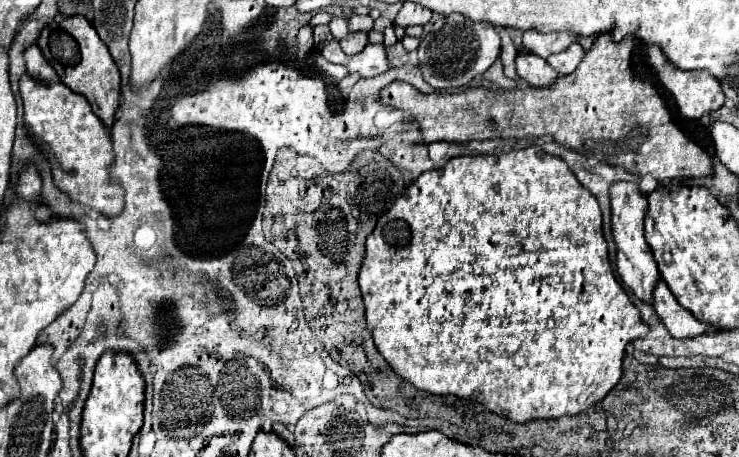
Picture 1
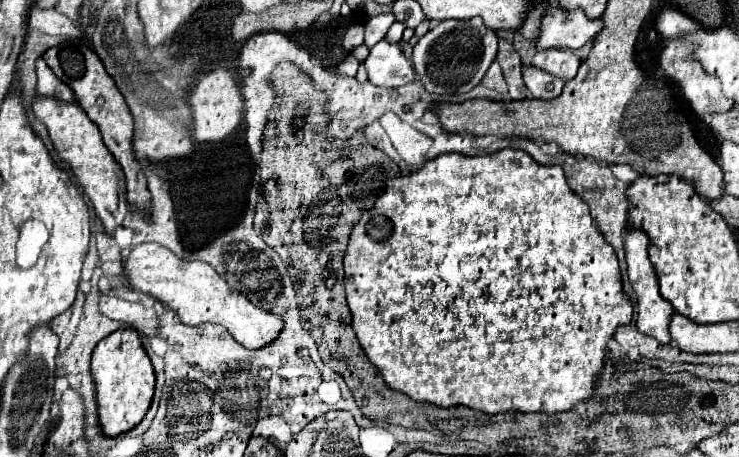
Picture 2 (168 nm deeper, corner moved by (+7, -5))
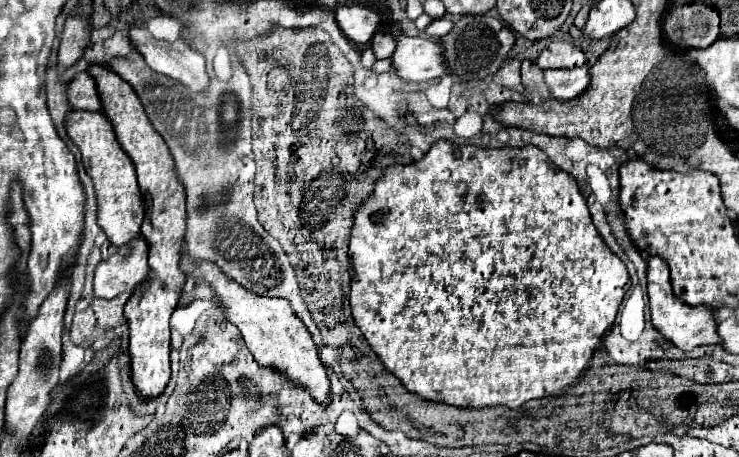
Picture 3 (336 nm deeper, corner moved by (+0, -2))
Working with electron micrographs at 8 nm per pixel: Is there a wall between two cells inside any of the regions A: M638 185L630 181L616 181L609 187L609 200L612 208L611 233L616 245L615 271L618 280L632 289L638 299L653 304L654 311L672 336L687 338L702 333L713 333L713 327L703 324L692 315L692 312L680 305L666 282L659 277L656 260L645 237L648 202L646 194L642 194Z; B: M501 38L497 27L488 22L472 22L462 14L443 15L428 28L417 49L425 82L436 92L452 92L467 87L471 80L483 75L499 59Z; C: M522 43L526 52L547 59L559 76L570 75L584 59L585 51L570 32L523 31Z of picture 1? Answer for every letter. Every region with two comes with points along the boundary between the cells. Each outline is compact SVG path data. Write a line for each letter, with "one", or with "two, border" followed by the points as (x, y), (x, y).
A: two, border (659, 277), (651, 291), (652, 303)
B: one
C: two, border (576, 41), (570, 43), (564, 49), (550, 54), (546, 58)

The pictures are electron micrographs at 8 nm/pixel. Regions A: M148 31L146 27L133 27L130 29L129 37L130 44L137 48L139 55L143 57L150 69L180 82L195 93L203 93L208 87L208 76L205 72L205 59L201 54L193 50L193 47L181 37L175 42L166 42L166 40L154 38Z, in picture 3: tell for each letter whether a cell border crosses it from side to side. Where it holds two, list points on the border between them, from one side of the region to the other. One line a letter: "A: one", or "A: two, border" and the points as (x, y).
A: one

